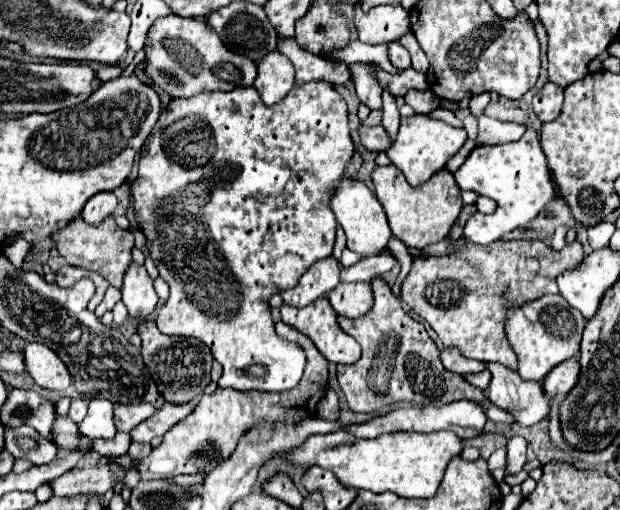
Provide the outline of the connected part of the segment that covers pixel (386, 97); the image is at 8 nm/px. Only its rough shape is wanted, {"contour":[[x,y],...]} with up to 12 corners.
{"contour":[[383,93],[383,123],[391,139],[399,131],[399,109]]}

